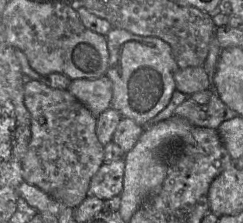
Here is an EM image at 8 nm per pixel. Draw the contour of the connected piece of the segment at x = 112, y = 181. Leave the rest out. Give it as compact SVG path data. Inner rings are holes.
M124 158L111 163L103 163L91 178L88 196L107 200L120 195L124 186Z

